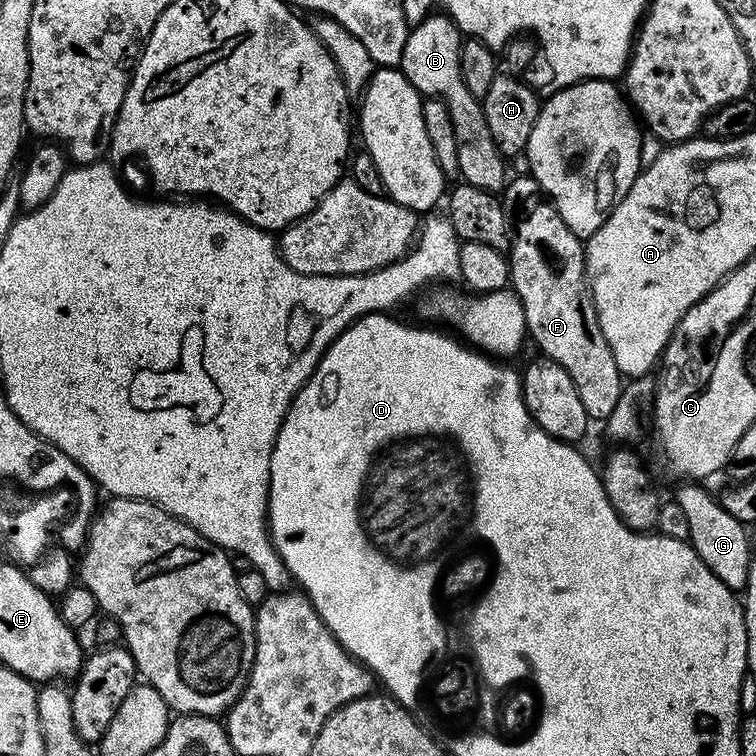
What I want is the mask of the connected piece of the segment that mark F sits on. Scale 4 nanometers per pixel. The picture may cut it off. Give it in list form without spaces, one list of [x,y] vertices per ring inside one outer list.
[[[531,174],[513,175],[502,189],[502,203],[510,221],[510,288],[522,302],[527,335],[531,343],[533,340],[544,351],[541,353],[547,359],[558,362],[558,366],[570,374],[570,382],[574,382],[574,390],[578,390],[578,398],[586,409],[589,421],[607,422],[610,414],[614,414],[614,406],[618,406],[622,377],[618,362],[614,362],[614,354],[602,334],[602,326],[598,326],[596,307],[588,286],[588,273],[584,271],[584,244],[581,237],[574,235],[566,222],[562,222],[558,210],[551,200],[545,198],[540,184]]]

